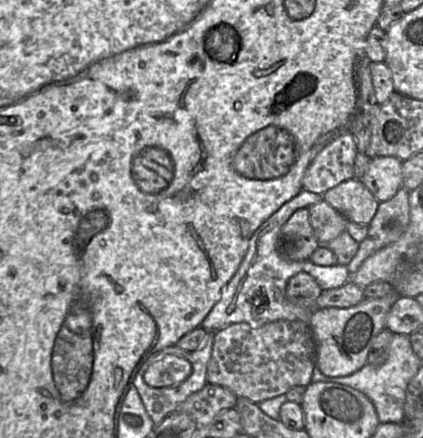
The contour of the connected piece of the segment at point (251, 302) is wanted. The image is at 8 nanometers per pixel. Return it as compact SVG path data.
M303 188L298 195L285 202L255 231L237 271L223 288L219 301L205 317L200 327L209 332L216 332L241 322L246 322L252 327L260 327L278 320L300 320L310 323L312 315L318 309L317 305L305 308L291 302L286 296L288 280L299 272L306 272L315 278L319 287L324 291L345 285L351 274L347 266L338 263L333 266L321 266L309 259L287 261L278 254L277 240L283 225L296 210L308 208L322 200L322 195Z

